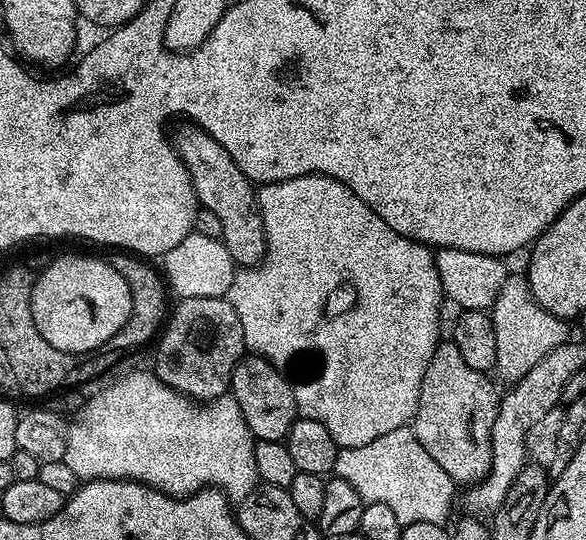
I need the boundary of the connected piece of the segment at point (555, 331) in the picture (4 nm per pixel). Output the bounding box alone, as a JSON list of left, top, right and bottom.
[492,274,567,373]

